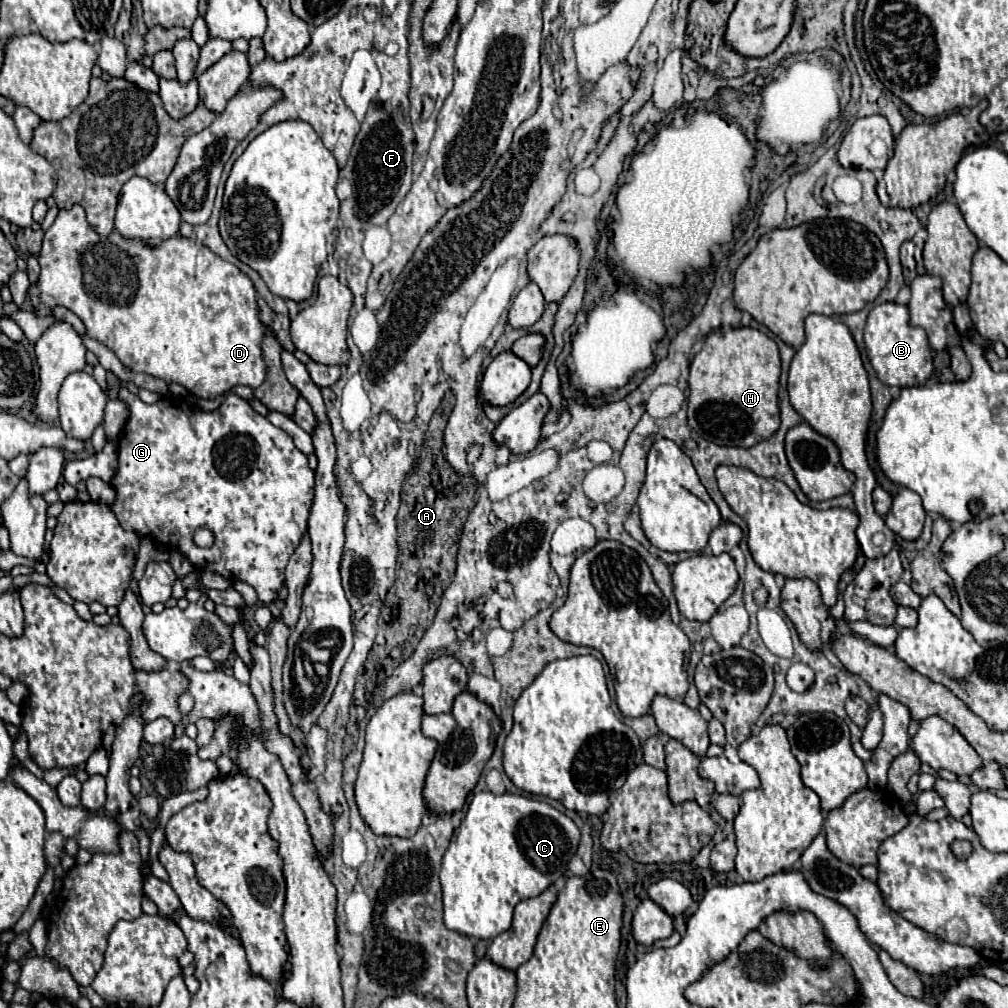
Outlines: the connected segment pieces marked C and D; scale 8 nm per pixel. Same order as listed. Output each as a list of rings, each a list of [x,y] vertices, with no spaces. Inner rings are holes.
[[[476,793],[442,859],[446,927],[478,939],[504,933],[512,925],[516,903],[542,893],[554,875],[562,875],[578,843],[580,829],[576,823],[544,801],[514,793]]]
[[[74,205],[68,211],[60,211],[54,225],[44,233],[38,261],[42,267],[38,285],[28,289],[32,307],[40,315],[50,315],[50,309],[56,305],[68,307],[84,321],[88,337],[106,345],[132,371],[148,373],[166,383],[178,383],[202,399],[214,399],[236,385],[256,389],[264,383],[262,337],[266,335],[266,325],[260,321],[256,289],[246,273],[214,255],[202,243],[172,237],[152,249],[142,241],[124,239],[116,231],[102,237],[86,221],[84,209]]]

